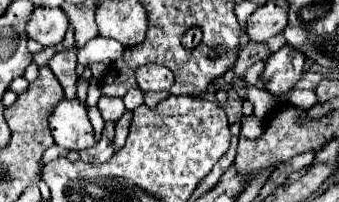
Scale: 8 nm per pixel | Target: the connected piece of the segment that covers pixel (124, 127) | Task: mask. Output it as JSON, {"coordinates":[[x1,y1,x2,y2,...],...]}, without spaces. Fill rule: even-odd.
{"coordinates":[[127,111,123,115,123,121,115,123,115,149,121,149,121,145,125,145,127,133,129,133,129,125,131,125,131,113]]}

